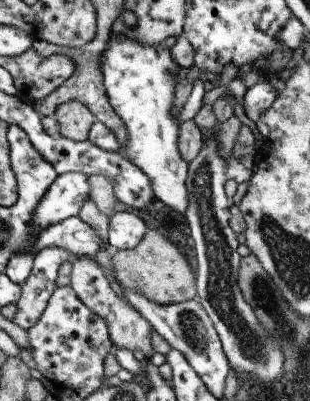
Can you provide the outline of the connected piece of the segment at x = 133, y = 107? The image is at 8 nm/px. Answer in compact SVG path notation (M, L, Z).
M111 39L101 57L103 63L103 84L110 105L122 118L127 129L127 146L123 154L148 177L156 199L174 211L185 215L189 206L189 195L186 187L188 164L182 159L178 149L179 125L173 118L174 90L177 86L179 65L174 63L171 53L162 45L145 46L132 39Z

